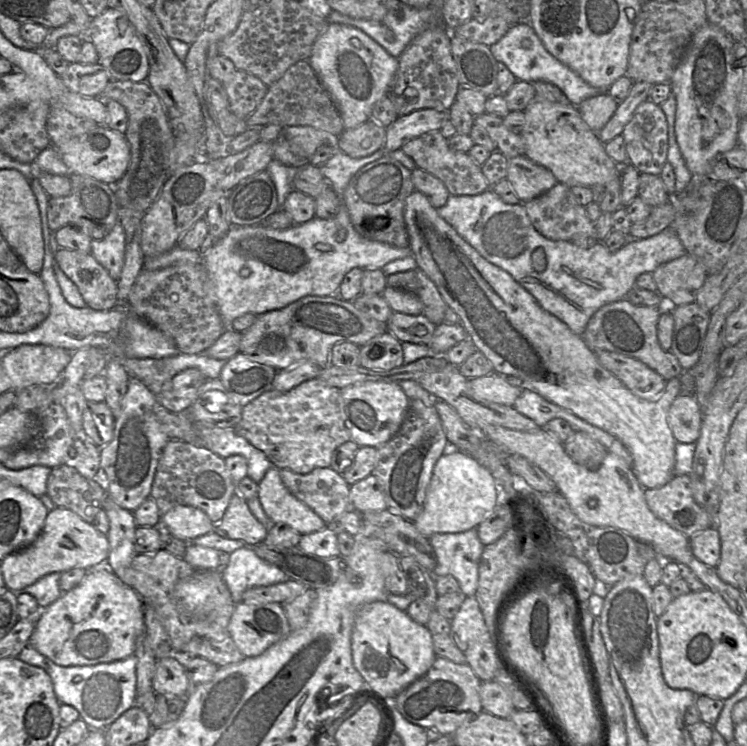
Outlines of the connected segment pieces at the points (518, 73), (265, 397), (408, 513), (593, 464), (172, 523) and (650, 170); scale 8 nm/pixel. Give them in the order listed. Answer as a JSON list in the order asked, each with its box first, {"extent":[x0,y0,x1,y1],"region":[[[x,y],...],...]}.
[{"extent":[489,23,607,107],"region":[[[527,23],[513,25],[508,32],[495,44],[489,47],[497,62],[507,66],[518,81],[533,83],[545,81],[557,86],[576,107],[584,100],[607,92],[606,89],[592,87],[576,72],[552,56],[544,47],[533,27]]]},{"extent":[234,378,351,474],"region":[[[319,378],[280,392],[264,392],[242,409],[242,418],[234,428],[237,434],[263,451],[278,469],[307,474],[316,468],[329,467],[334,451],[351,440],[345,426],[341,390]]]},{"extent":[373,399,449,522],"region":[[[411,399],[398,432],[377,448],[377,465],[373,474],[385,494],[387,508],[414,522],[424,507],[433,468],[449,446],[438,412],[420,399]]]},{"extent":[563,431,608,470],"region":[[[575,431],[563,446],[574,462],[591,470],[597,469],[608,453],[605,446],[583,431]]]},{"extent":[161,505,215,542],"region":[[[187,505],[175,506],[163,514],[161,525],[171,535],[185,542],[215,530],[215,524],[203,510]]]},{"extent":[621,100,668,175],"region":[[[649,100],[641,103],[621,135],[627,162],[640,174],[660,175],[668,153],[668,125],[660,105]]]}]

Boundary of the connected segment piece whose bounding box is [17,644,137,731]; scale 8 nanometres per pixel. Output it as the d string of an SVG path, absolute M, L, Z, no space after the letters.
M30 644L19 653L19 660L44 669L50 676L54 694L60 704L75 708L90 729L105 730L130 709L137 700L137 657L84 666L60 666L40 654Z

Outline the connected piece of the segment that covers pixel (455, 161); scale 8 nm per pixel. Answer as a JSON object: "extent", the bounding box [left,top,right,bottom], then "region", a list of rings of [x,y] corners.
{"extent":[401,131,490,196],"region":[[[439,131],[425,133],[404,144],[401,150],[415,162],[418,168],[442,181],[450,195],[472,196],[490,189],[481,166],[476,164],[467,153],[452,150],[447,143],[447,139]]]}

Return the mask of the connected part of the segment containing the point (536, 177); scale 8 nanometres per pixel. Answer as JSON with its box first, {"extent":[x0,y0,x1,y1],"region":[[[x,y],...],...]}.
{"extent":[506,155,558,203],"region":[[[525,155],[508,160],[506,180],[521,203],[541,196],[558,183],[550,170],[534,163]]]}

